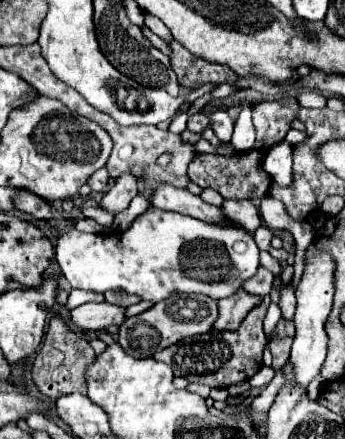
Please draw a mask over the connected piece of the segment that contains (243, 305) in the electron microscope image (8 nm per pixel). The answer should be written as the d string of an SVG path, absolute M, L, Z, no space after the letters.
M239 290L239 294L219 300L221 316L215 320L213 330L237 330L245 318L245 314L259 302L261 302L261 298L255 298L253 294L247 294L245 290Z

